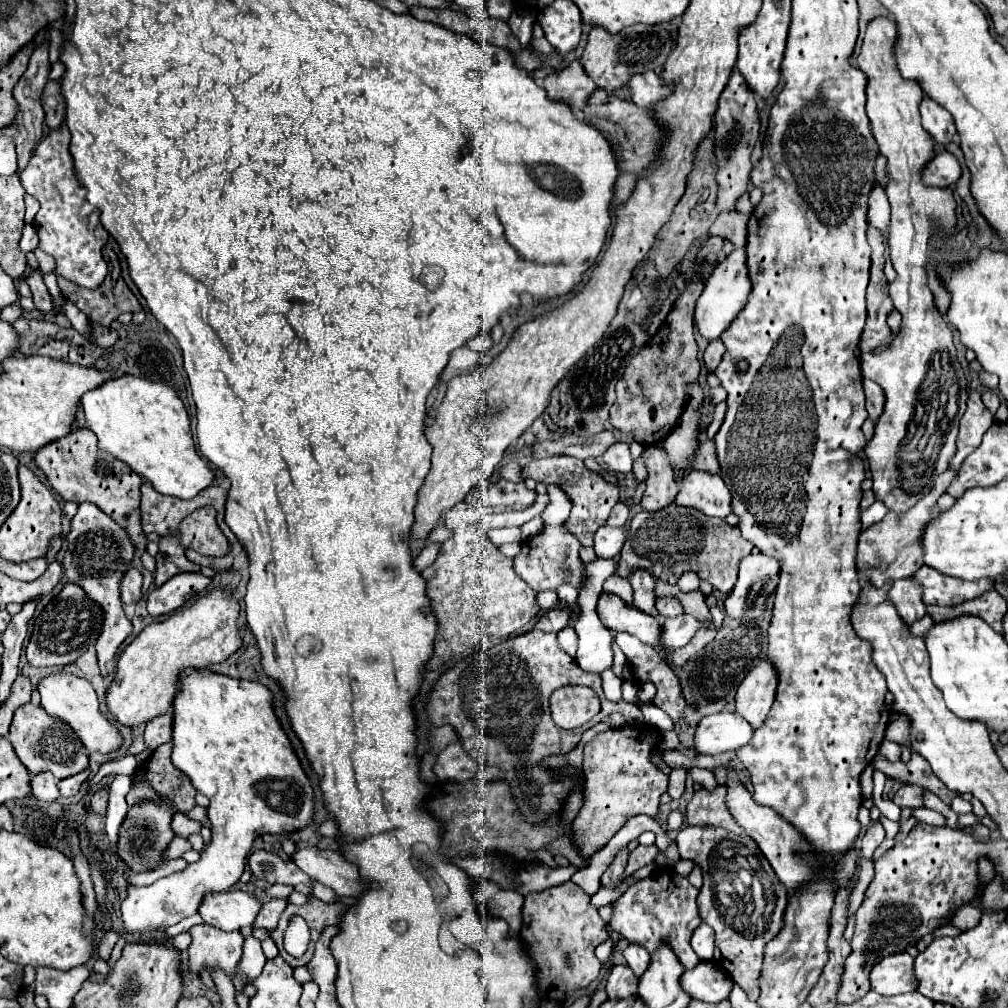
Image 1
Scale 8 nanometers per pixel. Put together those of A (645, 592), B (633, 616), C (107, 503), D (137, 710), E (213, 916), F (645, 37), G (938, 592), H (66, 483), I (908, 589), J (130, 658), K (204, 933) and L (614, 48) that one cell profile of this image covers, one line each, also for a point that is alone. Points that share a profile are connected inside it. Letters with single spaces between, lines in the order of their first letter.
A
B
C H
D J
E
F L
G
I
K

